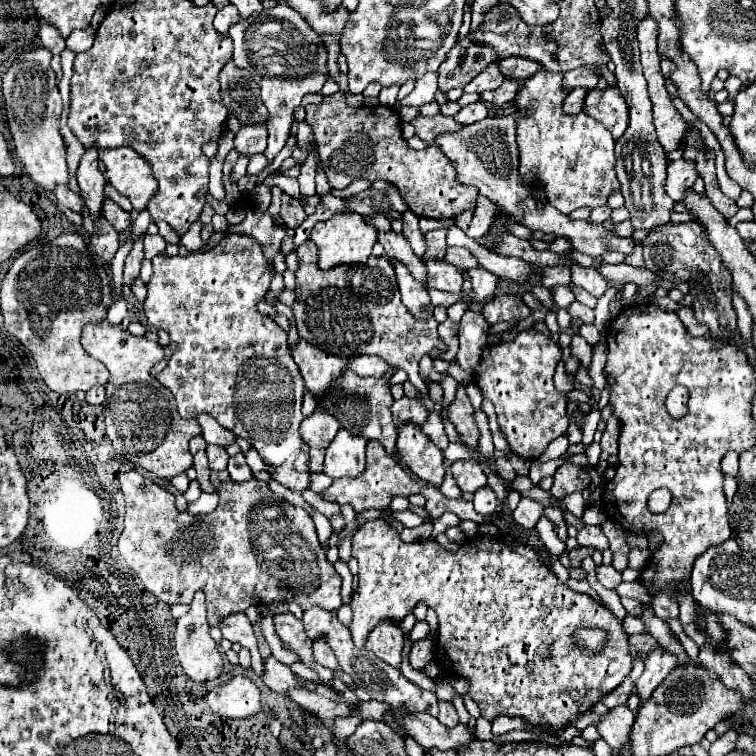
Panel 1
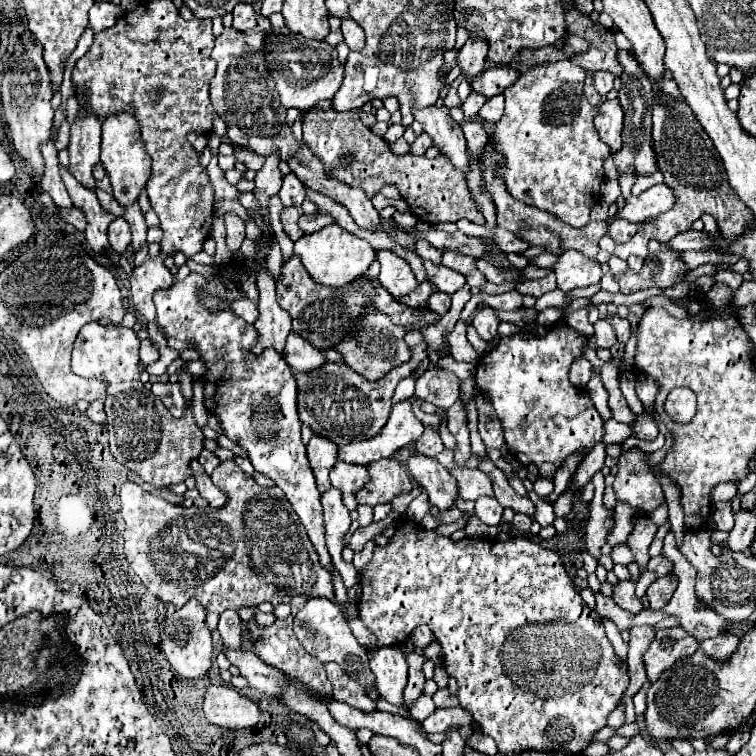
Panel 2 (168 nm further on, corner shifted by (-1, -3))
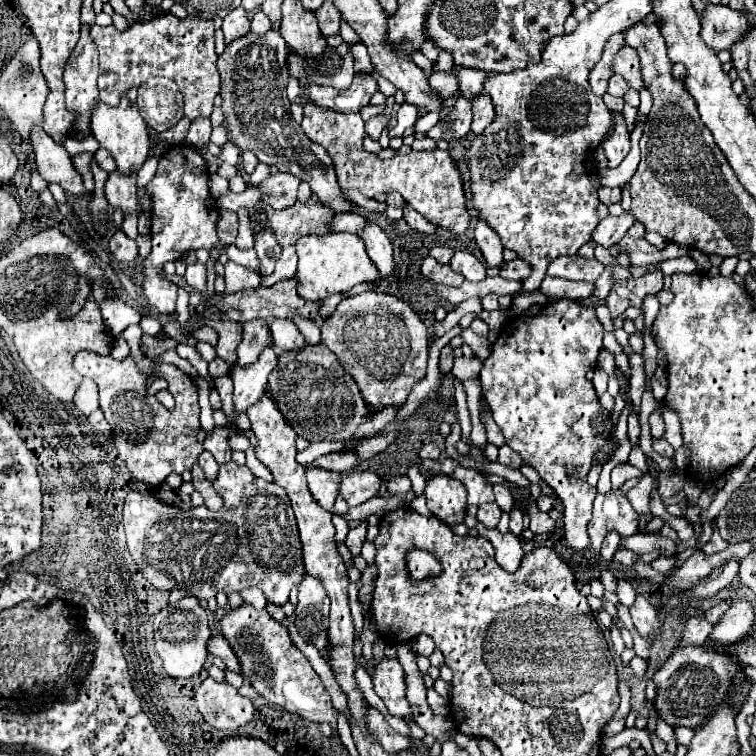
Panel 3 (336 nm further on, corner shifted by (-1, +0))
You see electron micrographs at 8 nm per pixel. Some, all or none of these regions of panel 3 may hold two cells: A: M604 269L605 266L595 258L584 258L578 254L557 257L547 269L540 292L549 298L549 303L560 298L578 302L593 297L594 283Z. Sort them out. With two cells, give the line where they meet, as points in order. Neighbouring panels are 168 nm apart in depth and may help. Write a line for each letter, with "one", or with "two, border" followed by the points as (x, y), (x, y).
A: two, border (547, 276), (570, 280), (593, 283)

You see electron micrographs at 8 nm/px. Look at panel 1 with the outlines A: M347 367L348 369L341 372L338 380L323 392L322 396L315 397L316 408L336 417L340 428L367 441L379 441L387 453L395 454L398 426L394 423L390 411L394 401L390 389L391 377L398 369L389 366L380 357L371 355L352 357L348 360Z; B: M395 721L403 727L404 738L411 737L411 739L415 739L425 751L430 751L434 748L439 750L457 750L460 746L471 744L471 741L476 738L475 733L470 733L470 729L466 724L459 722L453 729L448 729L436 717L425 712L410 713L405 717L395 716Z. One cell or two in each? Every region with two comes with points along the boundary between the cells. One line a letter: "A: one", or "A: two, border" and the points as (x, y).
A: two, border (390, 366), (381, 376), (360, 376), (348, 368)
B: one

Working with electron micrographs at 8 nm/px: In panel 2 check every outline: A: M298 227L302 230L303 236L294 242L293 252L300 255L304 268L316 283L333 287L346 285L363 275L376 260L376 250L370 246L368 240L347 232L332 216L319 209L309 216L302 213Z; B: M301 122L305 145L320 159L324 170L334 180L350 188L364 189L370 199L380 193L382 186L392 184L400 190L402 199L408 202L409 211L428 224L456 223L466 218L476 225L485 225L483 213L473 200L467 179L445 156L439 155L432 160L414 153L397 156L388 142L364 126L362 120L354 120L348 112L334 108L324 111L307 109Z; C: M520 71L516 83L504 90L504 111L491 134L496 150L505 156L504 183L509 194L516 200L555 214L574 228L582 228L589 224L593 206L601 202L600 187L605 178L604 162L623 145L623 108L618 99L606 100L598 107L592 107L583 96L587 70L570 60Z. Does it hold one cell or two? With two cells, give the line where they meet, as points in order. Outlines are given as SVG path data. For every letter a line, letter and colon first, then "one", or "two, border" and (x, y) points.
A: two, border (335, 223), (329, 223), (313, 232), (303, 234)
B: one
C: two, border (597, 107), (592, 117), (592, 123), (597, 134), (610, 148), (612, 153)

